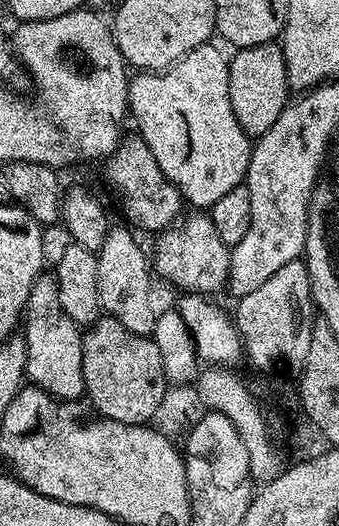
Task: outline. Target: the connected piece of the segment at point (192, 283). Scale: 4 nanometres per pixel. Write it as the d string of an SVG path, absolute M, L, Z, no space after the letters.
M193 211L189 218L178 220L177 224L156 234L151 249L151 265L156 276L173 285L178 285L178 290L187 293L199 293L202 295L217 295L213 293L225 293L229 283L229 251L230 246L219 239L219 231L215 231L215 223L204 212Z

